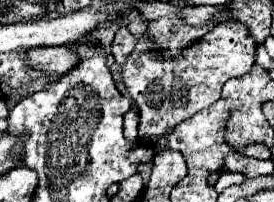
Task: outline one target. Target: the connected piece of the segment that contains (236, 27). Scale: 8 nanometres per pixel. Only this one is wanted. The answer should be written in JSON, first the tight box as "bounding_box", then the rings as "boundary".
{"bounding_box":[123,21,257,143],"boundary":[[[131,21],[127,25],[131,35],[137,37],[137,45],[129,53],[129,57],[127,57],[125,65],[123,65],[123,81],[125,81],[125,87],[131,93],[133,101],[137,101],[137,109],[139,109],[139,139],[153,143],[159,137],[163,137],[167,133],[167,129],[173,129],[181,121],[193,117],[201,109],[205,109],[211,103],[215,103],[219,99],[221,87],[225,85],[227,79],[247,73],[253,67],[253,63],[255,63],[257,43],[251,37],[251,33],[249,33],[245,23],[241,23],[241,21],[225,21],[225,23],[219,23],[217,27],[213,27],[209,33],[205,33],[201,39],[187,43],[185,49],[177,57],[165,59],[161,55],[153,55],[153,43],[147,37],[147,27],[149,27],[147,21]]]}

